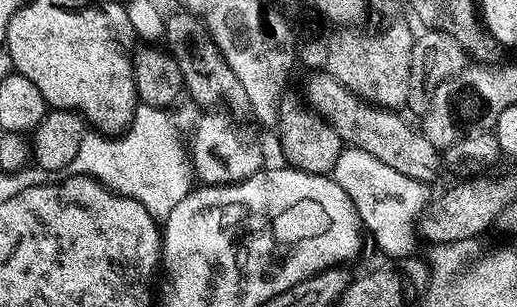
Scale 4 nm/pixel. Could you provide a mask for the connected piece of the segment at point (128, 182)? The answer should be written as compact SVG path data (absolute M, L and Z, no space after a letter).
M139 103L125 132L107 138L97 130L87 131L69 171L91 176L119 196L140 202L156 218L172 214L179 199L195 187L196 176L191 161L185 155L178 156L178 124L170 112L173 111Z

